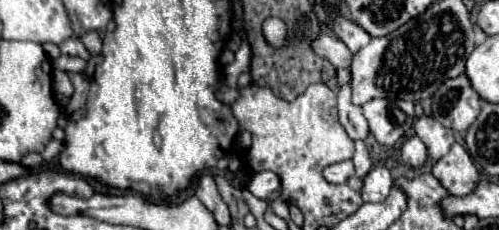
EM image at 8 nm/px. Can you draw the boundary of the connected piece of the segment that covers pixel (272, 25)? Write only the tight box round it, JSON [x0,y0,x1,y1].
[262,18,288,48]

